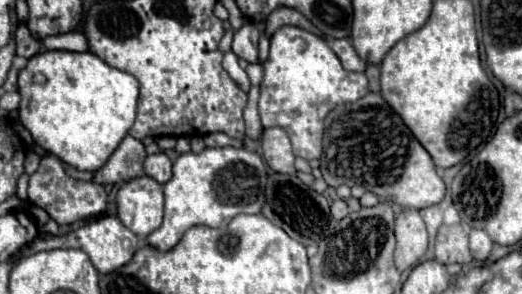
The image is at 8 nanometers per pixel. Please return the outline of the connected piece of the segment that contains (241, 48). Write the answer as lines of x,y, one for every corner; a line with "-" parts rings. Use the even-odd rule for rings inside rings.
245,23
239,31
235,31
233,53
239,59
245,59
247,63
261,63
259,61
259,51
257,51
259,35
261,35
261,31
253,23

